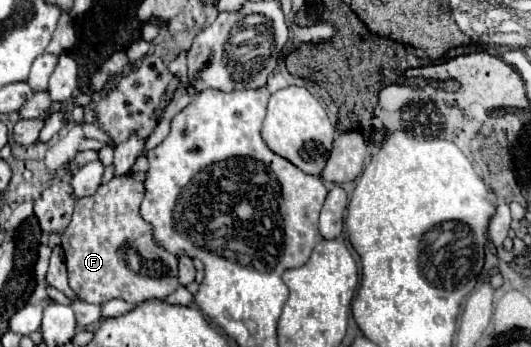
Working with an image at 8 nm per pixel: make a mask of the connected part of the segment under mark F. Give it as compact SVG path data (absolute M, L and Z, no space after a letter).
M127 174L115 176L111 182L99 186L93 196L77 200L71 224L61 234L61 248L65 252L69 286L81 300L91 304L103 304L113 298L121 298L129 304L139 304L151 298L167 298L173 290L177 290L177 256L169 254L161 244L155 242L153 228L141 218L139 206L143 196L145 184L137 182L133 174Z

